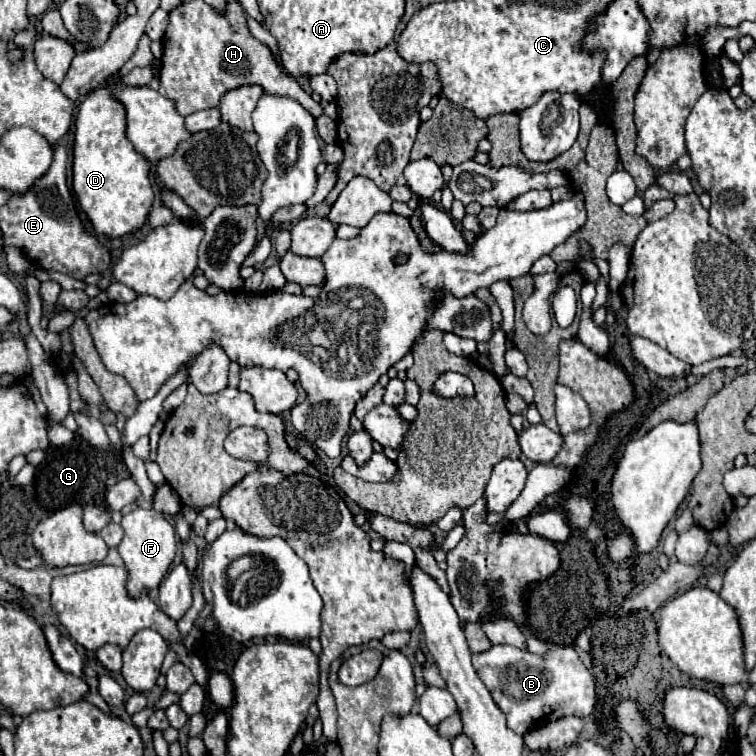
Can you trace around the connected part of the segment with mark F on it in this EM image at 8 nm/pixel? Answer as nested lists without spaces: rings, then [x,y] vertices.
[[[137,508],[129,514],[125,514],[121,526],[125,530],[125,536],[117,550],[125,562],[125,568],[129,570],[127,590],[129,590],[129,594],[137,596],[141,590],[157,588],[161,578],[167,574],[167,570],[177,554],[177,534],[175,534],[173,524],[163,514],[159,514],[155,510],[143,510],[143,508]]]

